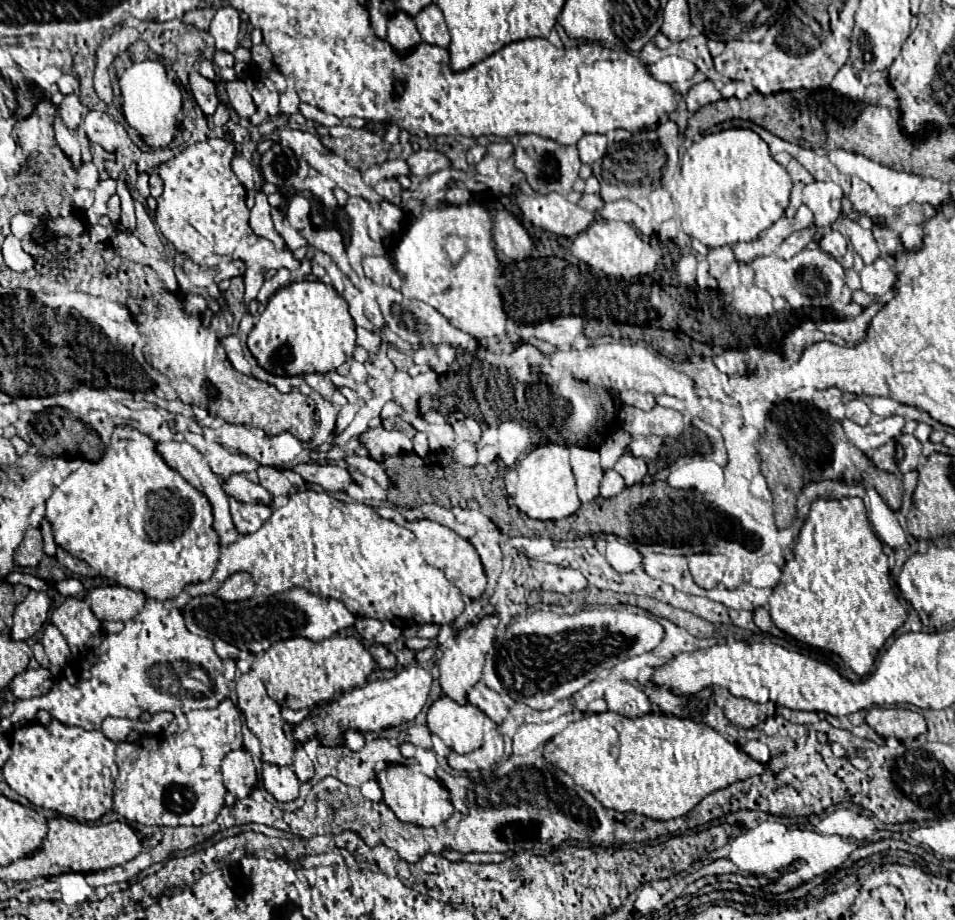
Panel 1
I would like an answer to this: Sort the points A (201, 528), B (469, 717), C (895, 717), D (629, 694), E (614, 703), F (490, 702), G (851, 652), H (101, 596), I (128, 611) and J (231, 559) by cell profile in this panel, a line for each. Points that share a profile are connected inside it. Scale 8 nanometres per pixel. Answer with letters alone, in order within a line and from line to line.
A
B
C
D E
F
G
H I
J

